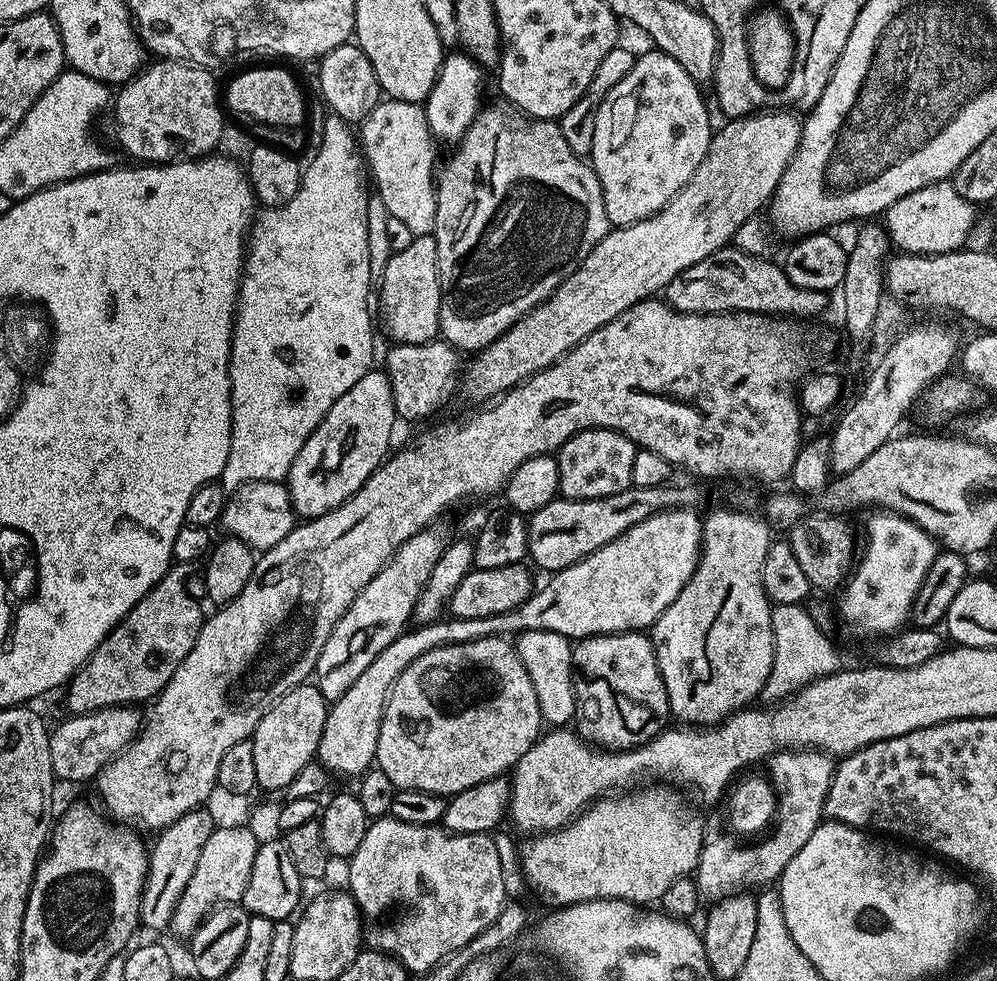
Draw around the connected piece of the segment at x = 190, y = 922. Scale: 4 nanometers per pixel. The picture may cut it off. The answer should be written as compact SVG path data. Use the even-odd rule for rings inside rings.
M251 827L219 828L210 834L206 846L202 846L202 854L198 858L198 866L194 866L194 878L182 890L182 898L178 898L178 906L172 915L170 932L176 936L191 938L213 908L222 904L235 904L243 901L246 882L250 882L250 870L254 870L254 858L258 847L258 839L251 832Z

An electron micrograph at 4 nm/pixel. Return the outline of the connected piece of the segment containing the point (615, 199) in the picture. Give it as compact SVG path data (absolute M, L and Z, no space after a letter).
M659 50L651 51L640 52L630 72L609 87L604 101L598 106L594 122L590 163L602 186L608 223L612 226L645 220L666 207L670 198L674 198L674 194L678 194L678 190L694 178L694 170L698 170L702 158L706 158L706 150L712 141L714 123L708 117L708 108L700 93L703 92L701 85L696 84L694 78L690 78L690 74L674 62L674 58Z

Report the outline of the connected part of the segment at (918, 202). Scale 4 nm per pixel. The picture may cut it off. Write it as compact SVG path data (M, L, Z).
M948 180L914 190L906 198L890 205L883 213L883 227L893 249L914 256L940 256L944 252L959 252L965 247L968 235L976 222L977 205L971 204Z

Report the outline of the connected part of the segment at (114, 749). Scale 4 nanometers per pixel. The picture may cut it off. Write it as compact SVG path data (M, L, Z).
M136 706L99 708L97 712L69 715L69 720L62 721L57 728L53 727L48 738L53 777L57 781L99 777L101 770L139 736L142 727L140 711L141 709Z

